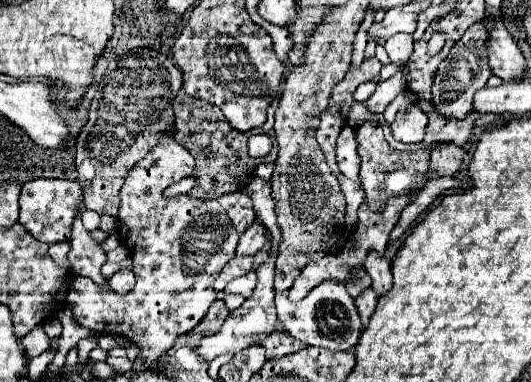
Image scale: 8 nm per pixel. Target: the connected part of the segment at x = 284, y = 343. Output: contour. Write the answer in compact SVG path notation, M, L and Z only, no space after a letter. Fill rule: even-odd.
M271 332L271 336L265 336L261 340L261 346L267 348L267 358L281 358L285 354L293 354L301 350L305 344L297 346L297 340L293 336L287 336L287 332Z

